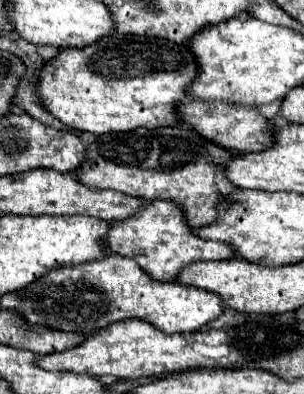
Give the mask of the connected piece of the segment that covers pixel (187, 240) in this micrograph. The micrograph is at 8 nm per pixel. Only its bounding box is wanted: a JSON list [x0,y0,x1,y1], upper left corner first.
[106,200,234,282]

